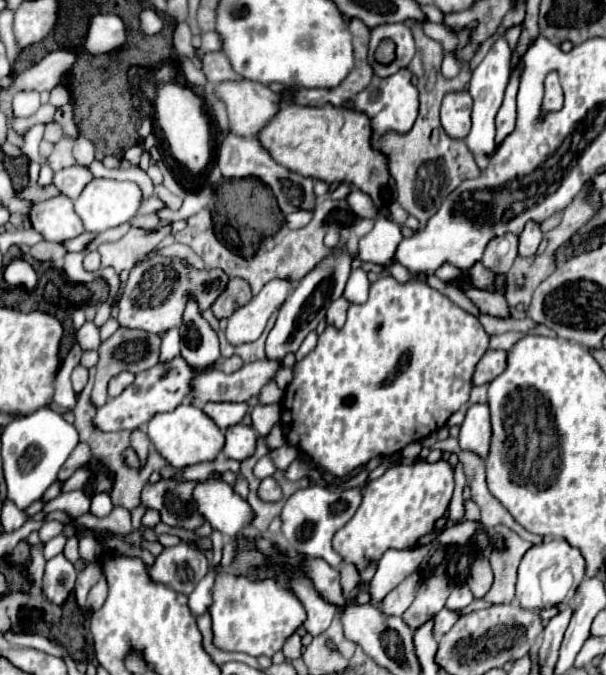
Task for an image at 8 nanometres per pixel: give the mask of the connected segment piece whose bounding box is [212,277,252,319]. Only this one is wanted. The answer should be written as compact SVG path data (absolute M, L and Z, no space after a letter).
M232 277L228 281L228 285L224 287L224 293L214 301L212 311L218 319L226 319L230 317L236 309L240 309L242 305L246 305L252 299L252 291L250 285L240 279L240 277Z

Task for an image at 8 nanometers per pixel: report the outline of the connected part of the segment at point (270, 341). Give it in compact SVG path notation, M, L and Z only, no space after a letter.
M346 247L338 249L332 257L324 259L320 265L316 265L312 271L308 271L292 291L292 295L284 301L284 305L278 311L278 319L268 333L266 339L266 357L268 359L284 359L290 353L296 353L304 337L316 329L316 325L324 319L326 309L330 305L330 299L338 299L344 293L346 279L350 275L350 251Z

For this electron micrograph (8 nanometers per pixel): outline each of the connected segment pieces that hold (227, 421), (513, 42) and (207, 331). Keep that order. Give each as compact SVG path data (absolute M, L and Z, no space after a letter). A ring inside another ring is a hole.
M208 401L202 411L224 431L242 421L248 413L248 403L212 403Z
M518 23L518 25L508 27L508 29L504 31L504 35L502 35L502 37L508 41L508 45L510 45L512 51L516 51L516 45L518 45L518 41L520 41L520 33L522 33L522 29L524 29L524 25Z
M188 297L180 337L182 337L182 357L196 371L208 371L220 357L218 335L210 327L210 323L202 317L202 311L194 297Z

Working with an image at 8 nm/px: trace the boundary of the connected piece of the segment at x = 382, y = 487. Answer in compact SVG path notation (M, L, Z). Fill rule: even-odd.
M418 459L414 465L394 465L388 467L386 473L374 481L368 483L368 489L362 497L362 505L358 507L356 515L336 531L334 535L334 549L342 555L344 563L350 563L362 573L370 563L378 563L388 549L414 549L422 537L434 531L436 521L444 517L448 511L448 505L452 501L454 493L454 467L440 459L436 463L428 463L424 459Z

